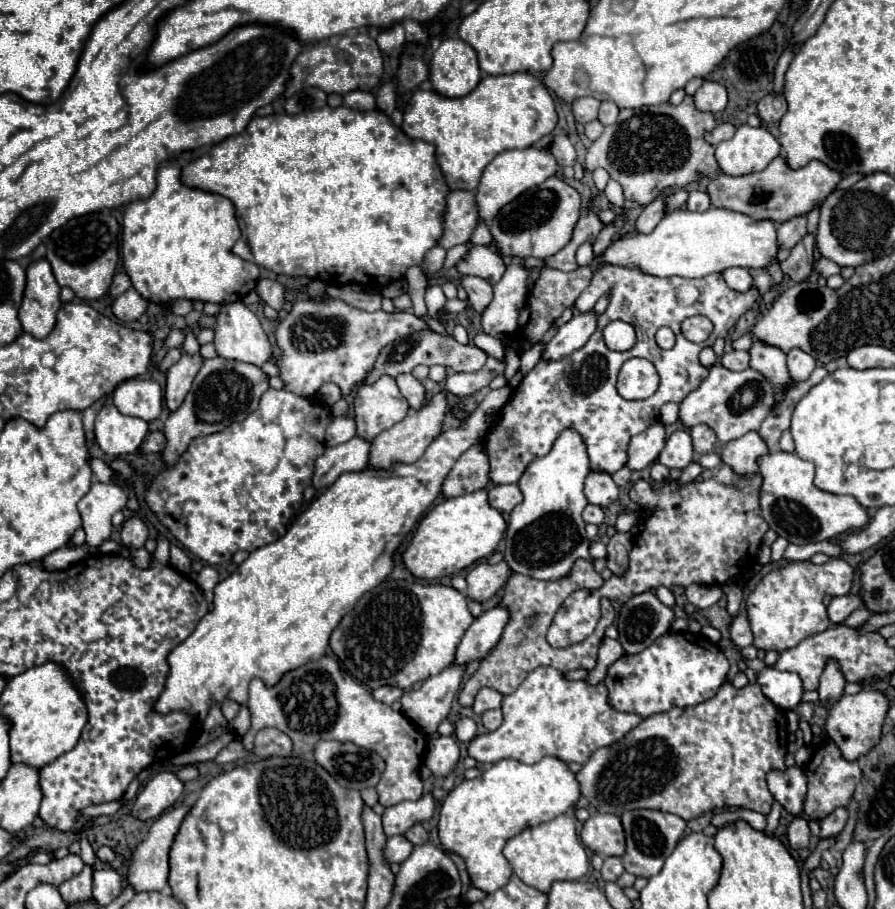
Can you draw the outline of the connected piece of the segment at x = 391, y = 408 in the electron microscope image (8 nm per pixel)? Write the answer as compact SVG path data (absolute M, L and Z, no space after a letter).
M390 376L378 378L374 384L362 384L354 396L354 412L358 436L374 440L380 432L392 428L406 416L406 400L400 394L396 380Z

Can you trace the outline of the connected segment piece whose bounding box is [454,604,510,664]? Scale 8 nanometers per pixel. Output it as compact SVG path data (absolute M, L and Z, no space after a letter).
M498 604L494 608L488 608L466 630L462 642L456 650L454 662L456 664L468 664L472 660L480 660L482 656L486 656L496 646L496 642L500 640L508 620L510 620L510 612L506 606Z

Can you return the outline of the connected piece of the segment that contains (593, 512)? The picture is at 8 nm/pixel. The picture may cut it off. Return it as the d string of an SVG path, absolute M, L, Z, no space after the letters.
M588 504L584 508L584 522L590 522L590 524L600 524L604 520L604 512L600 506L594 506L594 504Z

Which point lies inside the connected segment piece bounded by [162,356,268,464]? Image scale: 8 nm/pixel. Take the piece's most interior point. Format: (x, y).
(224, 391)

